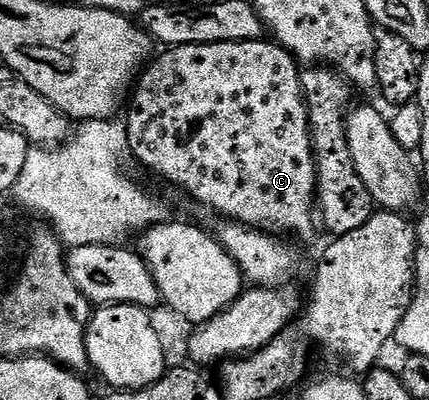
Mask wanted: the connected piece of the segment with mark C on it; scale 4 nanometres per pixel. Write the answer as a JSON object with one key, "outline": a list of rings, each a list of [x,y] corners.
{"outline":[[[273,40],[188,44],[187,46],[171,46],[163,49],[161,53],[159,58],[157,55],[143,69],[128,102],[130,115],[125,115],[124,121],[132,158],[135,158],[140,165],[147,166],[152,173],[159,174],[164,181],[171,182],[176,189],[183,190],[188,197],[195,198],[200,205],[215,210],[220,216],[219,219],[239,222],[245,226],[252,226],[256,230],[281,232],[283,235],[295,234],[298,238],[308,237],[314,230],[314,222],[316,226],[318,169],[314,166],[310,117],[306,107],[306,95],[302,92],[302,76],[298,59]]]}

